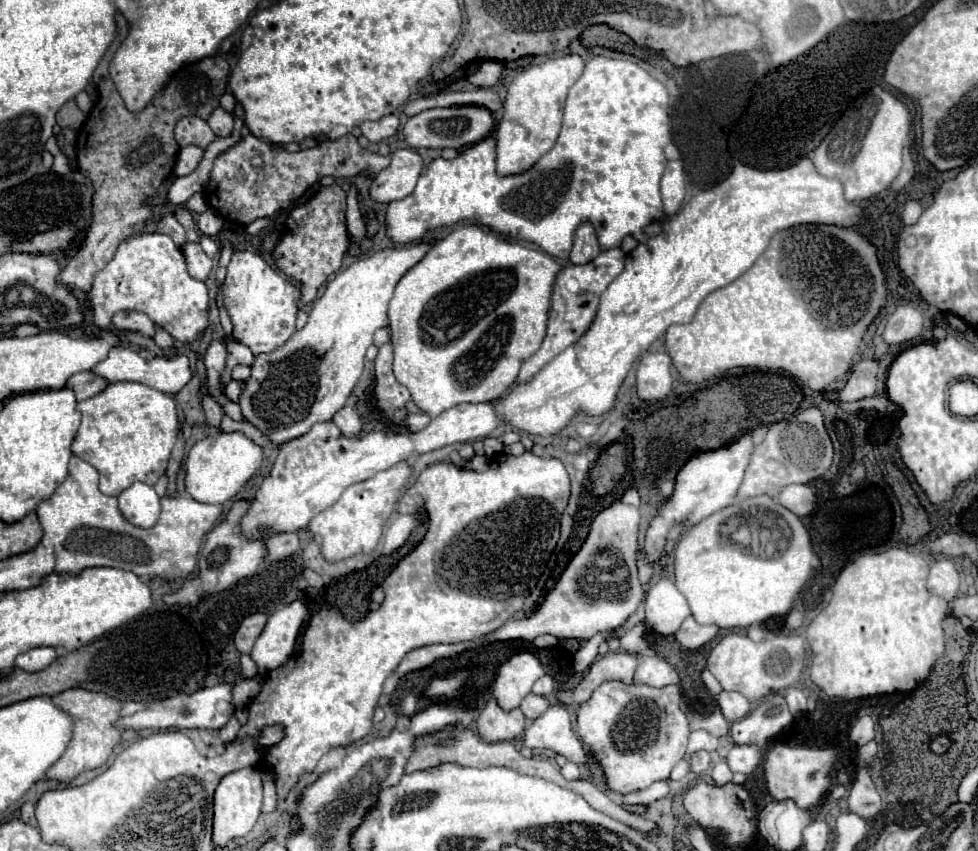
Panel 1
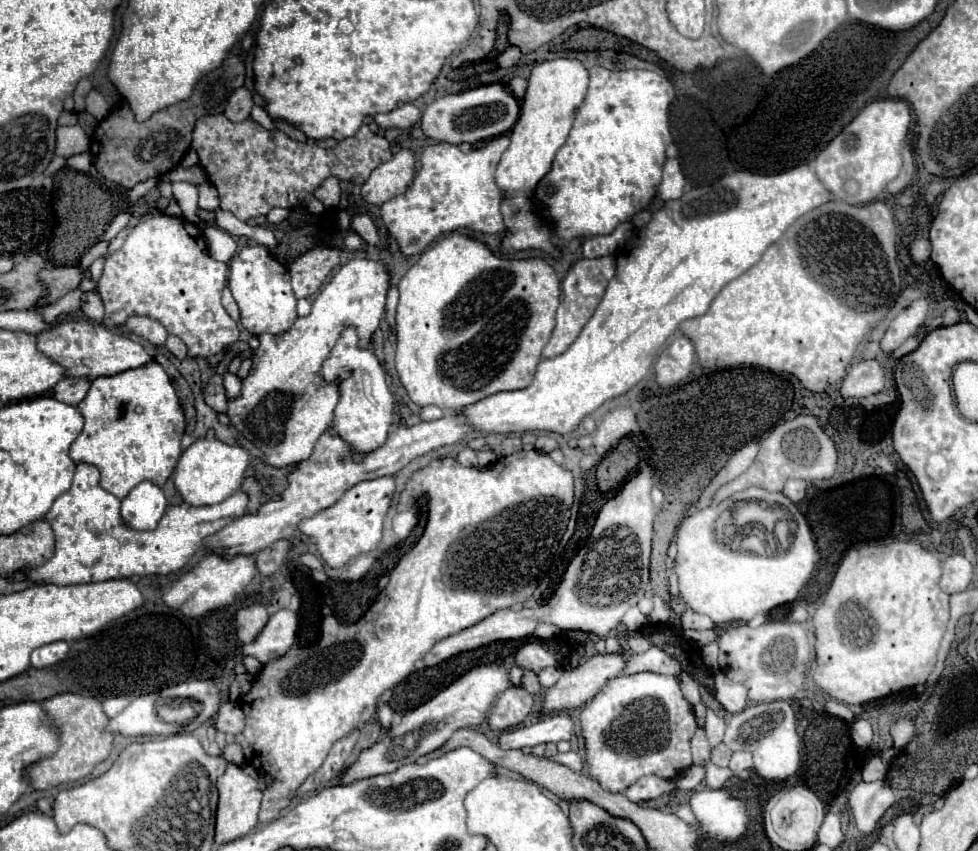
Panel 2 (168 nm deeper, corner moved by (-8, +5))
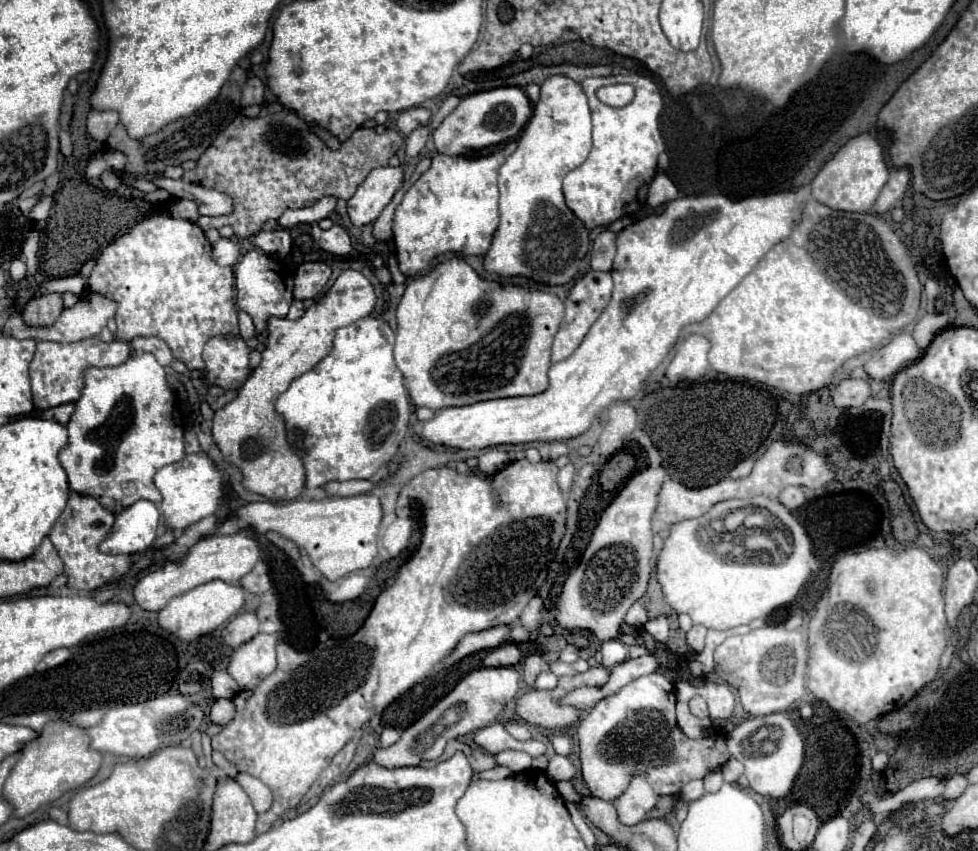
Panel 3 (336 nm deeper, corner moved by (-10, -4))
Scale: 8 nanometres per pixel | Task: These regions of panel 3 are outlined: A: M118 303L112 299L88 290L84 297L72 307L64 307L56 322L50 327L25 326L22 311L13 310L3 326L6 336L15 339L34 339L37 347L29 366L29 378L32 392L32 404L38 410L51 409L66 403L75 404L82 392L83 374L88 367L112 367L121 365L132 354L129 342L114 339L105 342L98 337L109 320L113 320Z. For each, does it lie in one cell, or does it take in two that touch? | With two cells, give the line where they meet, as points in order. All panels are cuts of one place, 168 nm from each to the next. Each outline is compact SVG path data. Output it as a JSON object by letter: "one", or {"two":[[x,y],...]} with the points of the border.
{"A":{"two":[[95,337],[89,336],[81,340],[69,342],[47,339],[37,341]]}}

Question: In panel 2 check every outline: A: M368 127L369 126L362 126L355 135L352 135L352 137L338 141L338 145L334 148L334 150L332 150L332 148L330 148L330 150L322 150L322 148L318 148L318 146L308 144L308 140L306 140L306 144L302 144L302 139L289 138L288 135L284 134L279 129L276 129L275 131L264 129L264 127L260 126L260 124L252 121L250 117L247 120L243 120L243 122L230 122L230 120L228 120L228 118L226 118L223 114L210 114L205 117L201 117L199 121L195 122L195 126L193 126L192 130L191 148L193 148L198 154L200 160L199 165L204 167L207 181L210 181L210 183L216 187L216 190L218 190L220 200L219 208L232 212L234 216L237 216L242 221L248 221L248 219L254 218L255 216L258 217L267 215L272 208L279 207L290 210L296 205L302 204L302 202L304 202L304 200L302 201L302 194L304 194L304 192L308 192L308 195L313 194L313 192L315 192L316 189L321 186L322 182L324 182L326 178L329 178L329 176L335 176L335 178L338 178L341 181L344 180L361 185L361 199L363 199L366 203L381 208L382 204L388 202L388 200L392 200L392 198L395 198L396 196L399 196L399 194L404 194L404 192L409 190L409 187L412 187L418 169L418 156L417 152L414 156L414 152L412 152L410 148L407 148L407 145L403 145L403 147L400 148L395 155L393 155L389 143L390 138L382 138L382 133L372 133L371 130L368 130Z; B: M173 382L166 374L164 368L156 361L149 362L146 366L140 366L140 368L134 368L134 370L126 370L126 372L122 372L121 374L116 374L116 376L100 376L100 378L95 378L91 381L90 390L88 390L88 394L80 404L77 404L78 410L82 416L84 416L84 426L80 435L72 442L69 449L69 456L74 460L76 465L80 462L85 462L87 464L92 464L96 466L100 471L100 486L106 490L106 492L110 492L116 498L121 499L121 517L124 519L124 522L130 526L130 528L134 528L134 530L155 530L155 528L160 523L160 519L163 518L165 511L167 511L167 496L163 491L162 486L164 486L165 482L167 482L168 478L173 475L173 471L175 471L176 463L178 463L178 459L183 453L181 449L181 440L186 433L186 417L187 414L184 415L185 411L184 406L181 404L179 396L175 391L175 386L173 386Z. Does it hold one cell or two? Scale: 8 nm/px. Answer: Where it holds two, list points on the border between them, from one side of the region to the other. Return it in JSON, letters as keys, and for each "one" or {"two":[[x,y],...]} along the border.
{"A":{"two":[[393,155],[388,161],[380,163],[369,174],[363,185]]},"B":{"two":[[161,487],[151,481],[143,480],[121,499]]}}

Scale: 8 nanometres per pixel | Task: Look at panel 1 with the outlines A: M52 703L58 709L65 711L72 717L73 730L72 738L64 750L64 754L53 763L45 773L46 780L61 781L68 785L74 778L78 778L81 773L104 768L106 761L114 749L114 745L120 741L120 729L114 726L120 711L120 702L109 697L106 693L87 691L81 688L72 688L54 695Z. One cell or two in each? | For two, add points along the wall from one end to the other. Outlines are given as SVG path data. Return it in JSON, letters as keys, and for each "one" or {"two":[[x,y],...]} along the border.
{"A":"one"}

